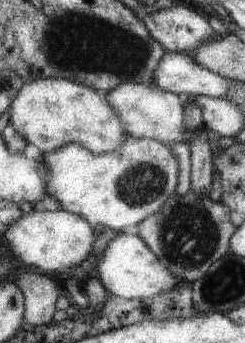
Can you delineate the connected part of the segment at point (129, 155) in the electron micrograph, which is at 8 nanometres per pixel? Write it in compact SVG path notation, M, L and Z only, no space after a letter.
M149 138L128 139L118 150L104 154L94 154L86 148L72 143L57 151L42 154L47 159L48 195L61 203L61 209L83 216L94 227L98 224L113 228L119 233L125 227L137 225L156 214L169 198L176 193L179 176L179 162L168 144Z

